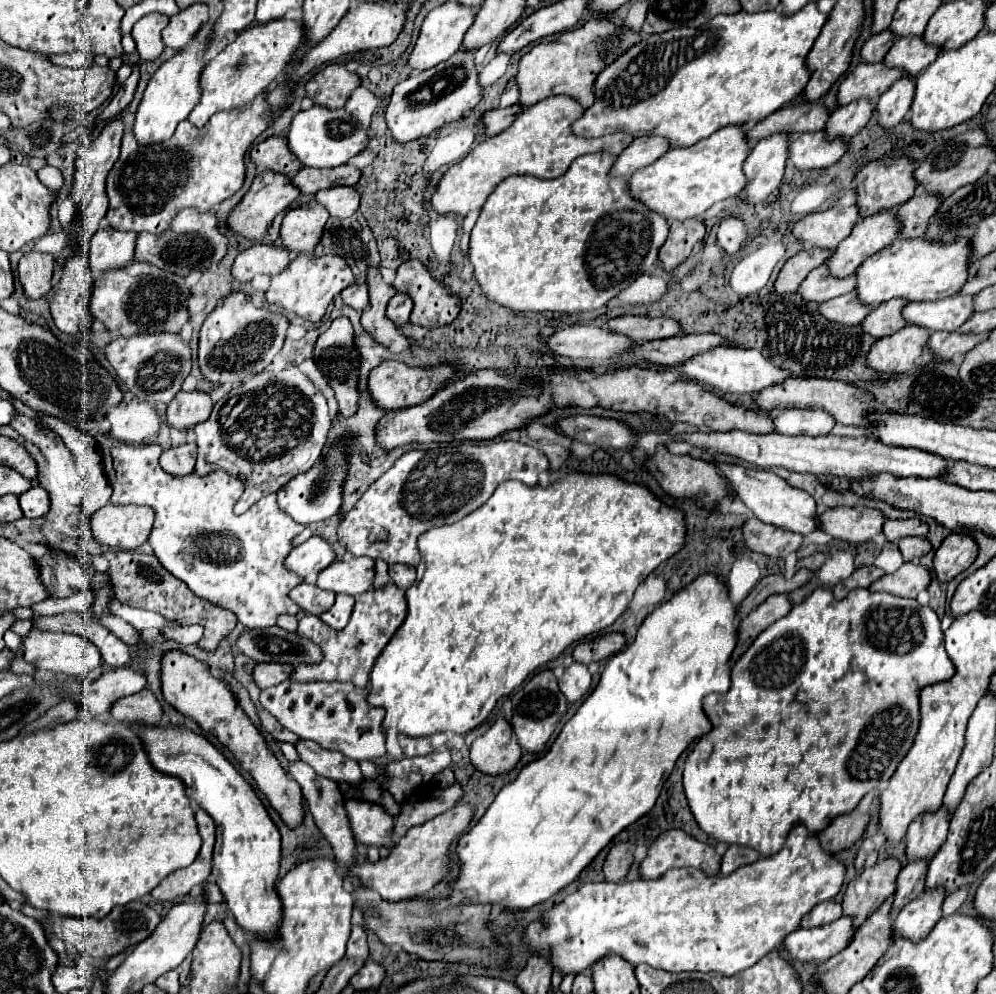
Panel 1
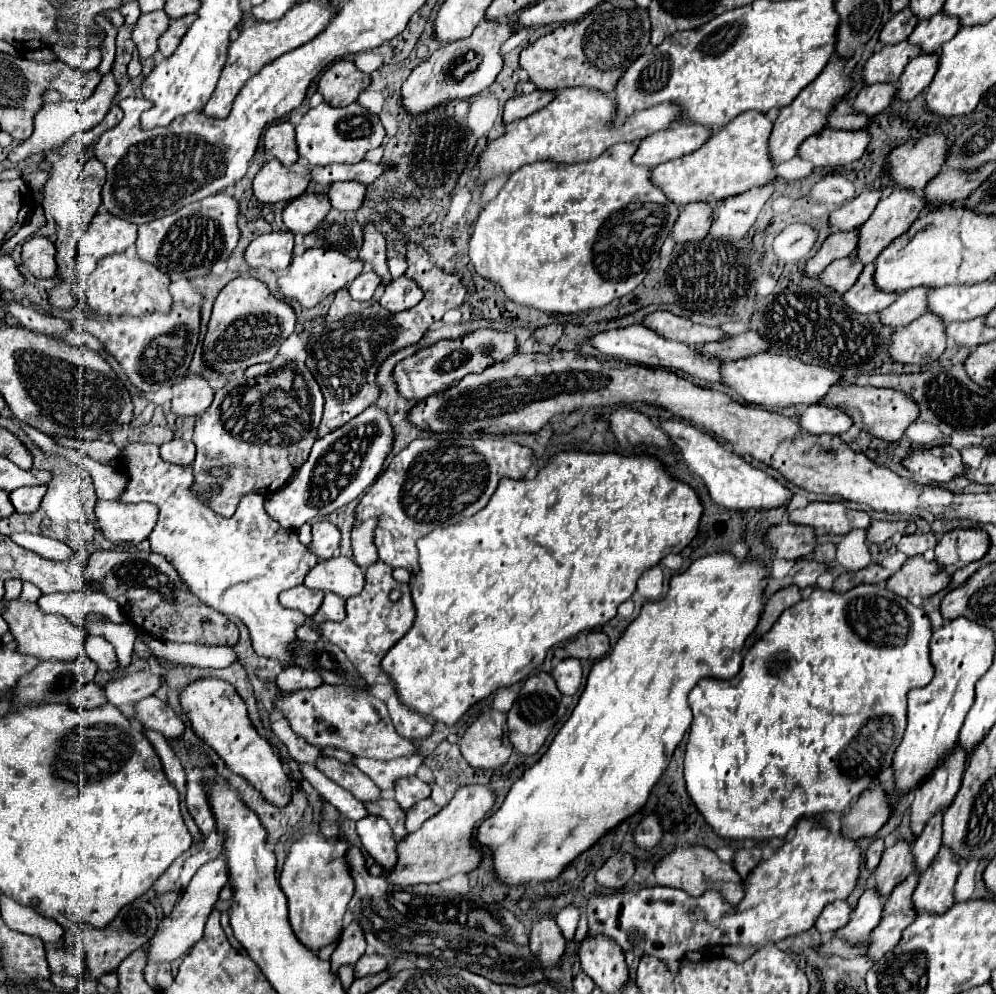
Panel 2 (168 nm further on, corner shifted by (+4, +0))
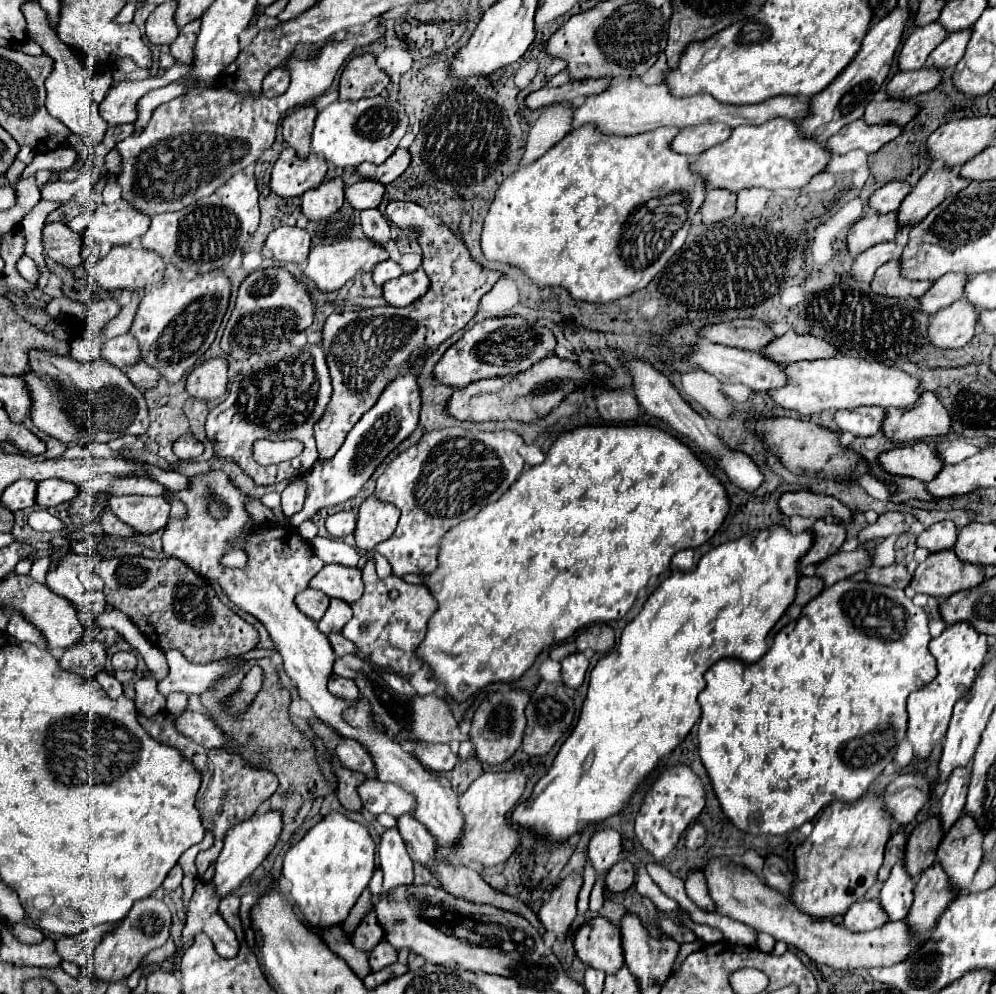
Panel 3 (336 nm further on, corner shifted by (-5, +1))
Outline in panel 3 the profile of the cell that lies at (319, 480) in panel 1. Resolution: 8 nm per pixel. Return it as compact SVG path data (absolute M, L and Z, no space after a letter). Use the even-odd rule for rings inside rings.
M419 365L407 375L401 375L395 381L391 381L387 389L381 393L379 401L349 431L349 435L345 437L345 443L339 447L335 457L327 461L317 461L305 473L305 481L307 481L305 505L299 513L289 517L291 525L299 527L303 521L313 519L313 515L319 513L323 507L335 507L353 499L363 489L363 485L371 479L371 475L383 463L383 459L415 431L417 419L419 419L417 373L419 373Z

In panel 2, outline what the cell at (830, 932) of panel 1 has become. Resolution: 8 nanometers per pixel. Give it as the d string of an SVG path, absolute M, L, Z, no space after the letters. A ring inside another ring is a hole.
M870 886L860 896L860 900L858 900L854 912L852 912L852 918L850 918L848 926L844 926L836 934L840 938L868 938L868 934L880 924L882 910L884 910L884 900L882 900L880 892Z

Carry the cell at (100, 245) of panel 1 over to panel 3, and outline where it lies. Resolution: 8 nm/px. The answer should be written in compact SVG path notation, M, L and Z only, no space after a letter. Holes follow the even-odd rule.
M123 199L111 205L99 205L82 235L82 243L88 247L91 243L129 245L149 229L149 221L151 217L135 211Z

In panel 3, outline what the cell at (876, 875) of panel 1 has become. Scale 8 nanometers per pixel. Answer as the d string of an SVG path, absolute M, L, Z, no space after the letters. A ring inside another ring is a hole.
M937 815L921 821L913 829L913 833L905 845L905 857L903 857L905 869L911 877L921 875L927 867L931 867L935 863L935 851L937 851L941 839L943 839L943 831L941 831L941 823L939 823Z

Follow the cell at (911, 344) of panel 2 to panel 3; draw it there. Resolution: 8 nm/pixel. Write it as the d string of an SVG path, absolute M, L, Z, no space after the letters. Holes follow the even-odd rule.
M965 299L937 311L927 329L927 337L935 349L957 349L971 341L977 325L977 309Z

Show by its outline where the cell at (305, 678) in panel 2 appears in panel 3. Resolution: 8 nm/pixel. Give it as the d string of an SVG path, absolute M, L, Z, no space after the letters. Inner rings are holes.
M329 677L327 689L335 695L335 697L343 697L345 701L355 701L359 697L359 691L355 687L355 683L351 679L343 679L343 677Z

